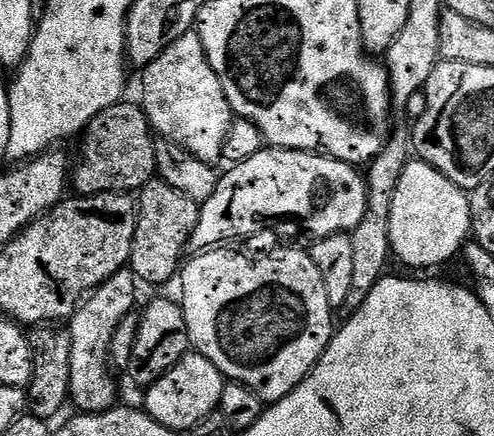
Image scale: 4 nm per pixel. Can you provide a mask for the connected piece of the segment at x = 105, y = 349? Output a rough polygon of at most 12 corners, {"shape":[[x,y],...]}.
{"shape":[[129,269],[69,319],[70,402],[115,405],[110,341],[135,309]]}

